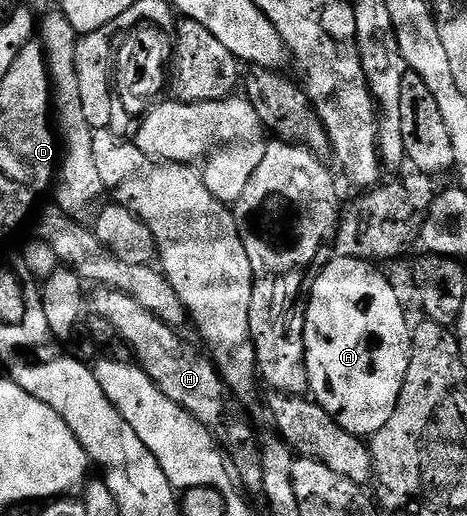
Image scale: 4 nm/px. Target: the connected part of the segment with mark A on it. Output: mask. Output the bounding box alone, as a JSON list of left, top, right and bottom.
[303,257,411,436]

